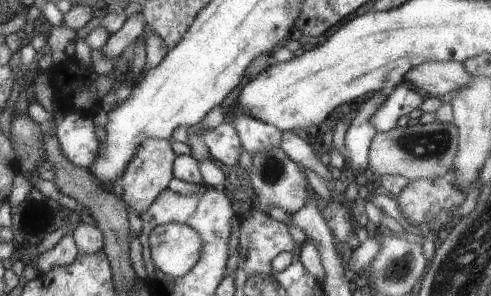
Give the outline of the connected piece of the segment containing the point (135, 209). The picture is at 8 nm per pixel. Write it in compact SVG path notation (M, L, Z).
M144 138L134 148L131 158L120 174L121 182L118 190L119 197L130 208L133 214L141 216L161 190L167 188L172 179L172 162L176 157L169 147L169 140Z

